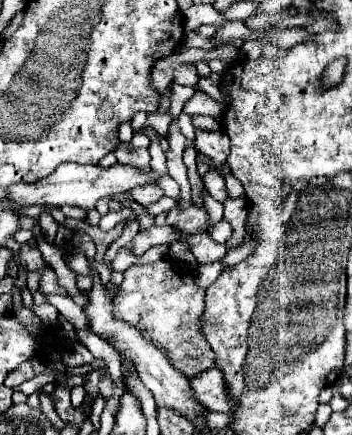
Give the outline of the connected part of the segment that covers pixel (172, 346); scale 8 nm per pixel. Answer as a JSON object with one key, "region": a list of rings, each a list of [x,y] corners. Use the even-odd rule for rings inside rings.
{"region":[[[148,263],[128,267],[120,285],[120,295],[114,297],[114,315],[140,329],[156,347],[164,347],[172,365],[184,377],[194,377],[214,367],[214,353],[204,341],[198,325],[202,311],[204,289],[196,287],[192,273],[180,263]]]}

